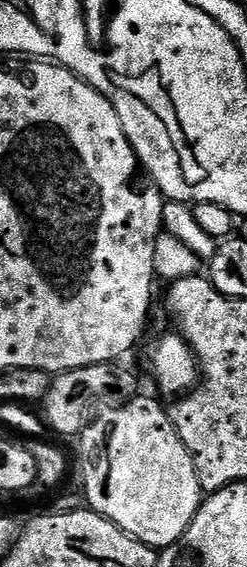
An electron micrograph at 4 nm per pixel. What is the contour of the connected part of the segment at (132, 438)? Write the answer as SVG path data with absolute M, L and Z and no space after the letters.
M137 397L121 407L104 409L101 412L78 436L80 471L84 474L87 506L147 547L163 549L170 546L182 537L182 533L186 533L202 502L198 473L186 445L182 445L167 410L163 406L160 408L152 399Z

